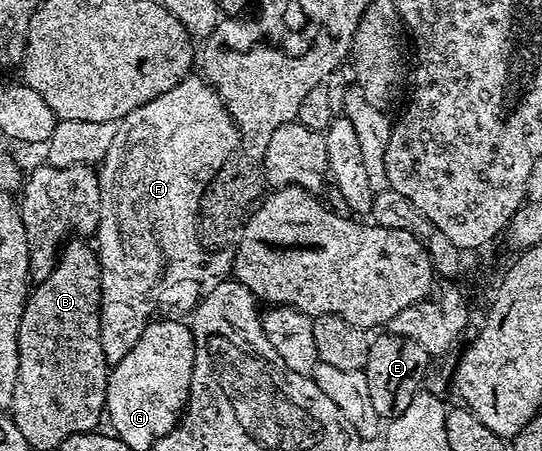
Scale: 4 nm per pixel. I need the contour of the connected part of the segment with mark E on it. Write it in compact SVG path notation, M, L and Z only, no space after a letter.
M383 334L371 339L364 371L368 378L368 395L372 398L379 421L389 422L402 414L413 396L427 383L426 371L430 364L432 357L424 350L424 346L420 346L420 342L412 342L412 338Z

